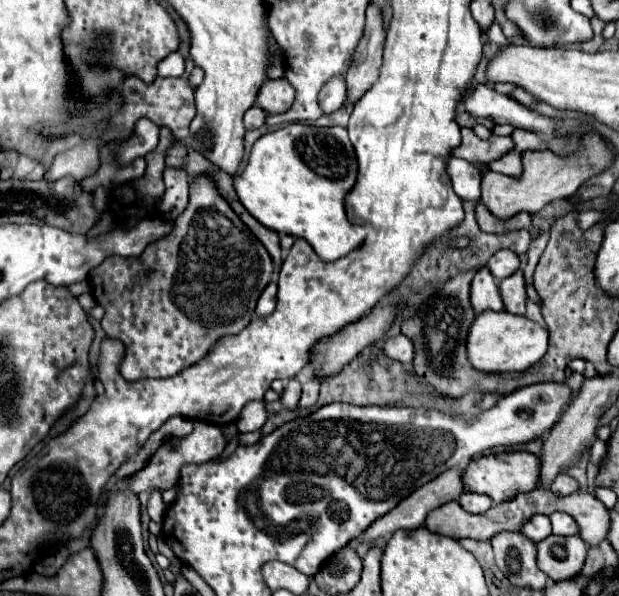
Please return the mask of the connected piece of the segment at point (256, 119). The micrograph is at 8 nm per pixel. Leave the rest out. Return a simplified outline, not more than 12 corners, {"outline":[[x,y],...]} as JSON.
{"outline":[[258,105],[250,107],[244,115],[246,129],[264,125],[266,111]]}

